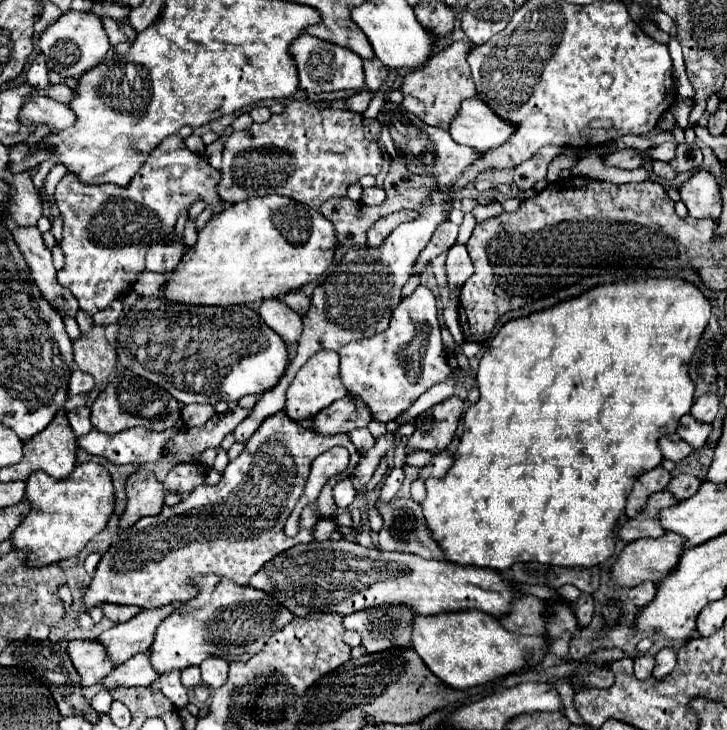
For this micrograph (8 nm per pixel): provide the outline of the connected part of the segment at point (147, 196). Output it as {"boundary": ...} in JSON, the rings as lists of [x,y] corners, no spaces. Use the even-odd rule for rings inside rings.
{"boundary":[[[177,134],[165,138],[157,146],[157,152],[153,152],[153,156],[149,156],[149,160],[139,168],[129,186],[87,186],[77,184],[73,176],[65,176],[55,190],[55,200],[63,218],[61,250],[65,254],[65,266],[57,272],[57,282],[77,298],[79,308],[87,314],[107,308],[121,290],[133,286],[135,276],[145,268],[145,252],[149,244],[161,240],[161,236],[167,236],[167,232],[173,232],[177,216],[183,208],[197,200],[207,200],[215,212],[223,210],[223,202],[217,196],[217,184],[219,172],[201,154],[193,154]]]}

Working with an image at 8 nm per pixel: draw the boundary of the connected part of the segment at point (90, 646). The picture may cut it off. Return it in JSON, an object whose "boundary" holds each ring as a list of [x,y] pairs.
{"boundary":[[[71,640],[67,644],[67,652],[73,660],[73,666],[81,674],[83,688],[101,682],[115,668],[107,650],[97,644],[97,640]]]}

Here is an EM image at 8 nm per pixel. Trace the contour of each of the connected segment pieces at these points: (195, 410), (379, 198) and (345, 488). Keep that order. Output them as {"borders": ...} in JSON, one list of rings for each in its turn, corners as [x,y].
{"borders":[[[[197,404],[183,406],[183,412],[181,412],[181,418],[187,428],[199,427],[205,424],[211,416],[213,416],[213,406],[207,406],[207,404],[205,406],[197,406]]],[[[377,186],[365,188],[363,194],[361,194],[361,202],[367,204],[367,206],[377,206],[377,204],[381,204],[383,200],[385,200],[385,192],[383,192],[381,188],[377,188]]],[[[343,478],[335,484],[333,488],[333,500],[339,508],[349,508],[349,504],[353,502],[355,498],[355,488],[351,484],[351,478]]]]}

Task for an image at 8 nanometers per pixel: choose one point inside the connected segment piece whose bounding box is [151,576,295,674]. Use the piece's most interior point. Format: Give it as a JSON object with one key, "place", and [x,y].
{"place":[232,622]}

